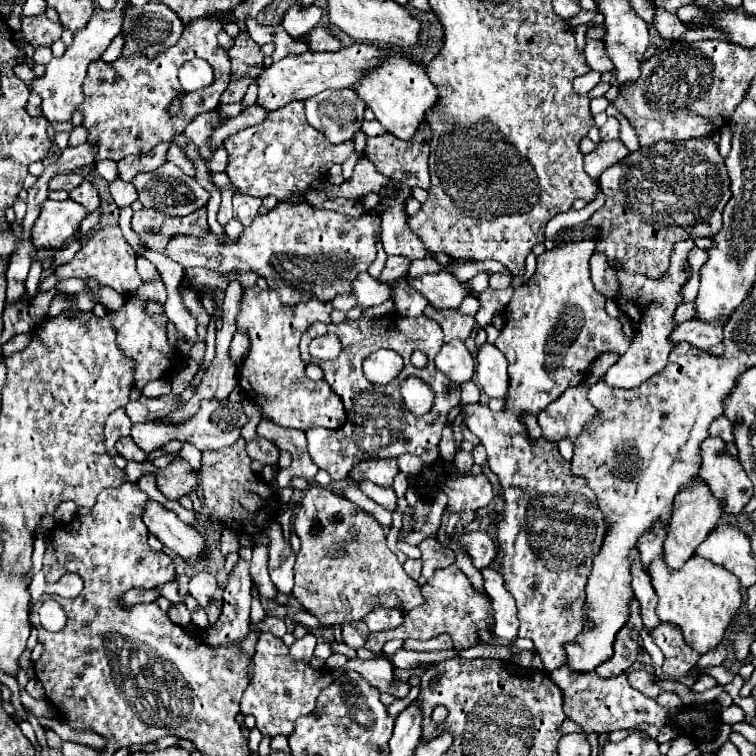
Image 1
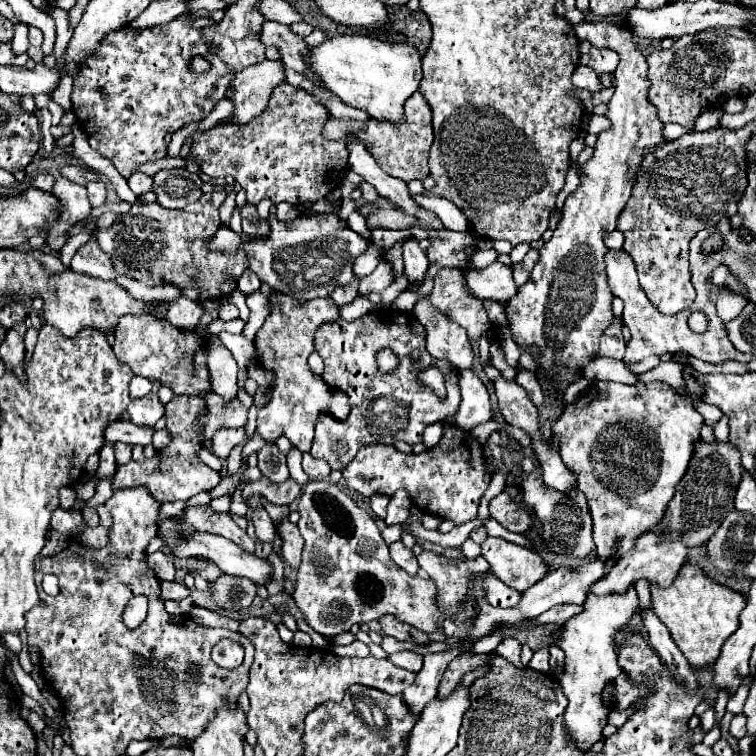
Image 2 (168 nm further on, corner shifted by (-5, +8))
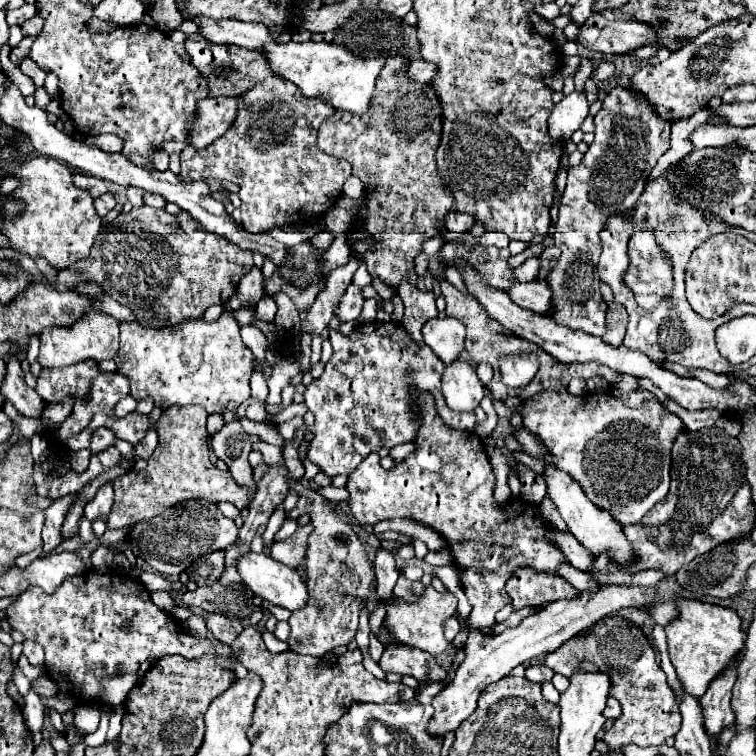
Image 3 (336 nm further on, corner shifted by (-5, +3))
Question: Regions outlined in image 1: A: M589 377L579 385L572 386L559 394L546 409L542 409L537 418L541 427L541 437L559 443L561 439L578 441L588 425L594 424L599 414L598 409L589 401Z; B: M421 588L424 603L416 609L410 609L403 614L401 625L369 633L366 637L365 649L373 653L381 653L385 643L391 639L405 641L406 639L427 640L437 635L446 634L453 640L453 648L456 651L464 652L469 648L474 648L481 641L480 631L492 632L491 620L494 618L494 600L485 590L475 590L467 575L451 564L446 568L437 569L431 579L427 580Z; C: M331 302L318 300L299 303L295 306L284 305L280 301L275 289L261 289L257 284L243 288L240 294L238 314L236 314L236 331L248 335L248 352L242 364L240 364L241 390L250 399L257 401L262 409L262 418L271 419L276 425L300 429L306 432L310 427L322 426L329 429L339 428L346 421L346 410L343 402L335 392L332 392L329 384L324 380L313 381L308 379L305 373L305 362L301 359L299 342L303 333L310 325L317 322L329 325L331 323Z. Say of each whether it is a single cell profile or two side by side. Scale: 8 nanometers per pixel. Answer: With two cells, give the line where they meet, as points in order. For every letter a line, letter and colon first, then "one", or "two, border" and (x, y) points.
A: one
B: one
C: one

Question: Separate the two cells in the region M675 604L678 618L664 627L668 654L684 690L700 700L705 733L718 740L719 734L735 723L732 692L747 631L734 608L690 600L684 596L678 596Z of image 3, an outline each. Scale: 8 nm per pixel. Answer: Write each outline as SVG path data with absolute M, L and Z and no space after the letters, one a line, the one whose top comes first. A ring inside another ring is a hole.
M678 596L675 604L678 618L674 618L664 627L668 654L684 690L700 699L712 679L721 674L733 658L742 655L747 631L734 608L690 600L684 596Z
M742 655L733 658L725 670L712 679L706 693L700 697L705 733L716 740L728 726L735 723L732 710L732 692L736 684L738 665Z

